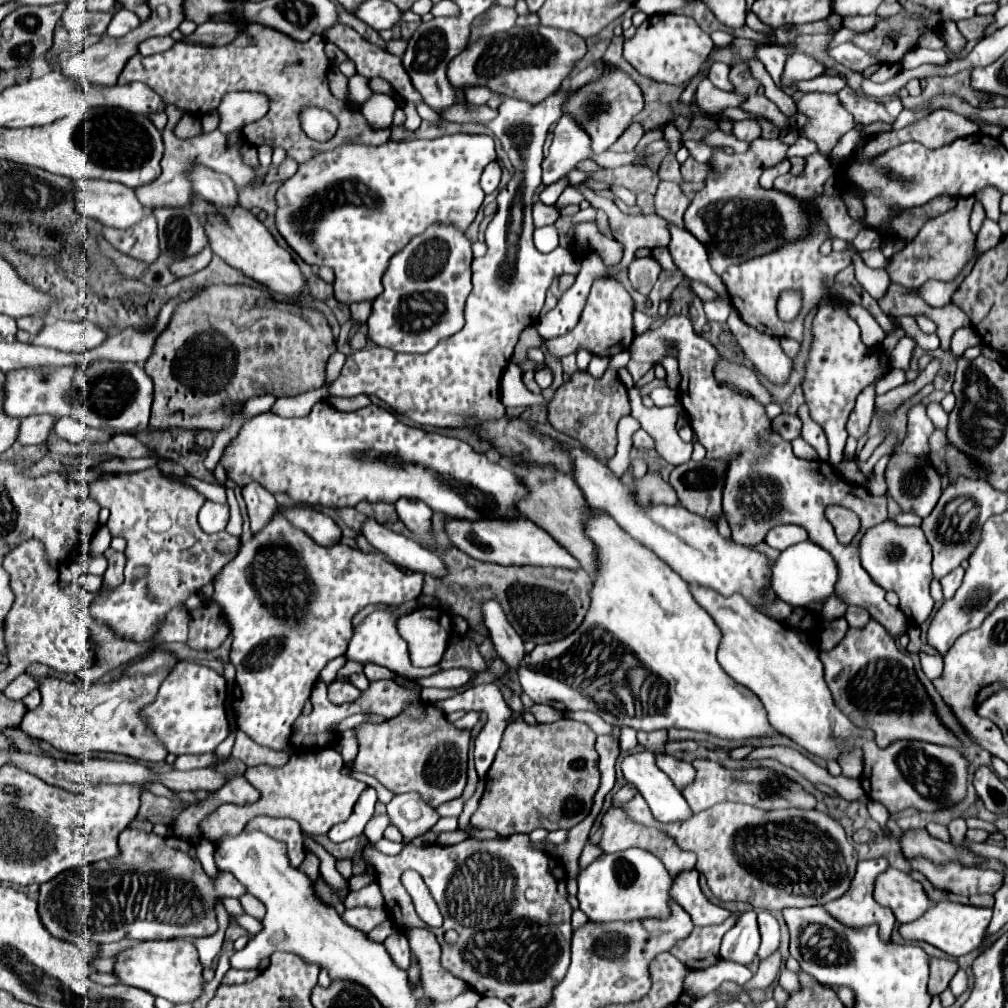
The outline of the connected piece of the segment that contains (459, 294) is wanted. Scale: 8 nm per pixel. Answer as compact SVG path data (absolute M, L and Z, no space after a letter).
M430 227L424 235L412 239L392 261L384 273L384 291L372 303L372 315L368 319L368 337L396 353L424 353L430 351L440 339L454 335L464 327L464 303L472 291L472 249L470 241L456 227Z

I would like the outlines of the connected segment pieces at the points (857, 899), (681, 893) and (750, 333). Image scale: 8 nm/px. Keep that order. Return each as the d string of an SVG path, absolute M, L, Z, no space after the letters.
M874 859L874 861L860 861L858 867L856 867L856 875L852 879L852 887L840 897L840 899L834 899L834 901L828 901L824 903L822 907L836 919L840 921L842 925L846 927L854 927L854 929L862 929L862 927L868 927L868 925L878 925L880 927L880 939L882 941L890 941L890 933L894 929L894 915L890 909L886 907L880 907L874 897L872 897L872 891L874 891L874 881L876 881L876 875L886 871L888 869L888 861L886 859Z
M696 869L682 871L676 877L672 877L670 897L686 909L686 913L692 917L692 923L698 927L718 925L730 915L726 909L712 905L704 897L704 893L700 891L700 885L698 885L698 871Z
M732 307L728 317L728 327L740 347L744 349L746 357L772 381L772 383L784 383L792 369L792 359L782 351L780 341L772 335L760 333L754 327L746 325L738 311Z

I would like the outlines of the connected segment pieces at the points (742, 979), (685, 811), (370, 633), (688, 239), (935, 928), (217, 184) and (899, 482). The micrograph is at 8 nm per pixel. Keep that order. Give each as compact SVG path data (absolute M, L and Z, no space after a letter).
M720 959L720 963L704 969L704 971L690 971L684 977L684 993L692 999L700 999L712 991L716 991L724 981L734 981L738 985L744 985L752 977L752 971L738 963L726 963Z
M650 751L632 753L622 759L620 767L626 781L632 783L642 793L658 821L662 823L684 821L688 815L692 815L682 793L674 787L668 775L656 767L654 753Z
M408 601L400 607L394 607L394 613L376 611L370 617L366 617L364 623L354 627L354 637L348 645L346 657L350 661L358 661L358 663L376 663L376 665L388 667L390 671L396 671L400 675L408 675L408 677L414 677L414 679L422 679L422 677L430 677L430 675L438 673L440 669L414 669L410 659L408 659L408 645L404 643L404 639L400 639L400 635L396 631L396 619L400 615L404 615L408 609L416 609L416 607L418 607L416 601Z
M670 225L670 233L672 233L672 239L668 247L670 247L674 263L684 271L684 275L688 275L692 281L700 281L708 285L718 295L726 295L726 285L712 271L708 263L706 247L696 237L692 237L688 231L678 229L676 225Z
M940 901L940 903L934 903L916 921L900 925L898 931L906 941L926 941L926 943L942 949L950 957L960 957L960 955L966 955L966 953L974 951L980 945L980 941L986 935L986 927L988 927L990 919L992 919L992 909Z
M194 165L188 173L188 179L194 187L194 193L198 193L202 199L208 199L218 207L236 205L236 185L228 175L216 173L204 165Z
M924 405L912 407L910 413L908 413L906 437L896 447L888 467L884 471L884 479L886 479L886 485L888 485L888 495L900 505L902 511L916 513L922 519L932 513L932 509L936 507L936 503L942 495L942 477L940 477L938 469L930 463L928 439L934 433L934 429L936 429L934 423L924 413Z

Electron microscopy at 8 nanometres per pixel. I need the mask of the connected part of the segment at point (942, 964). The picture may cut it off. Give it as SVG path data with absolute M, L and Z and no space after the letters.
M930 959L930 981L928 981L928 993L938 995L942 993L954 973L958 971L958 961L948 961L948 959Z

